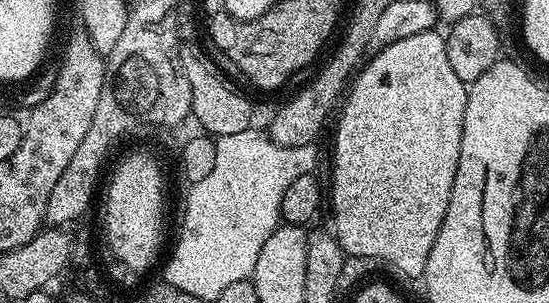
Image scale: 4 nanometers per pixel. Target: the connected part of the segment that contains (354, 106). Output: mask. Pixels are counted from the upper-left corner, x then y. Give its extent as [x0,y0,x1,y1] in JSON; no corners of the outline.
[328,30,467,280]

